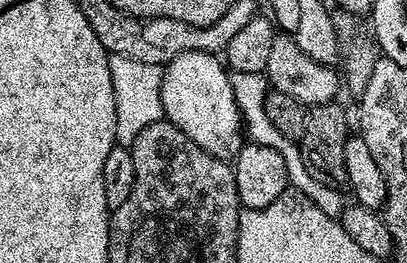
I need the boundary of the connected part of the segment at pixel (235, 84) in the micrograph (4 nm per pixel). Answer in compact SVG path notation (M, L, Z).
M235 70L229 75L229 78L231 88L234 89L235 99L238 100L241 121L244 124L247 139L251 142L266 144L268 147L282 152L282 156L286 160L289 183L295 189L303 192L307 198L314 200L314 204L318 204L318 208L322 208L322 212L326 212L326 216L339 219L346 207L345 195L334 188L326 188L326 184L320 183L319 180L314 180L314 176L310 176L310 172L302 160L299 145L283 136L282 132L278 131L278 128L275 128L274 124L271 123L270 116L267 115L265 108L265 96L270 89L267 77L260 73L238 72Z

